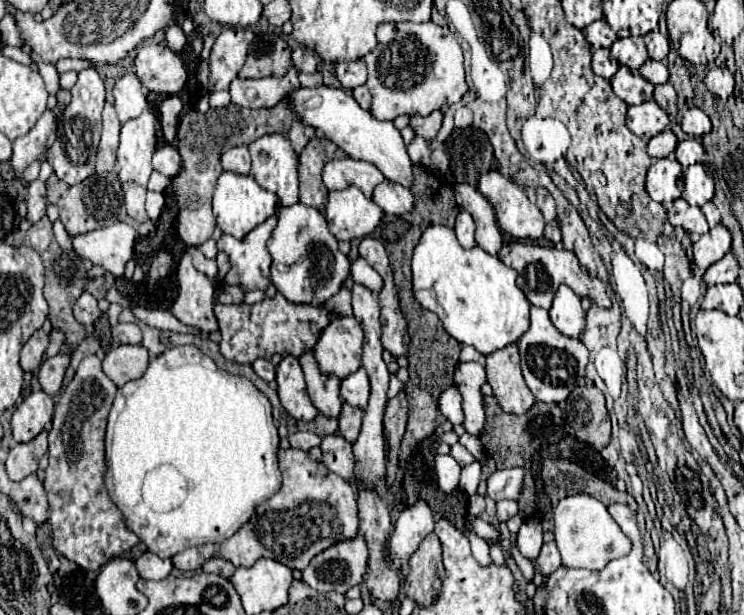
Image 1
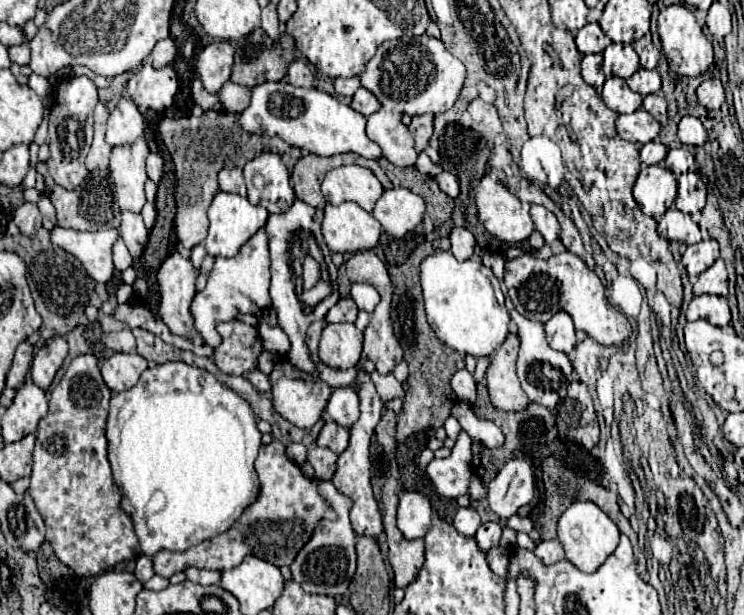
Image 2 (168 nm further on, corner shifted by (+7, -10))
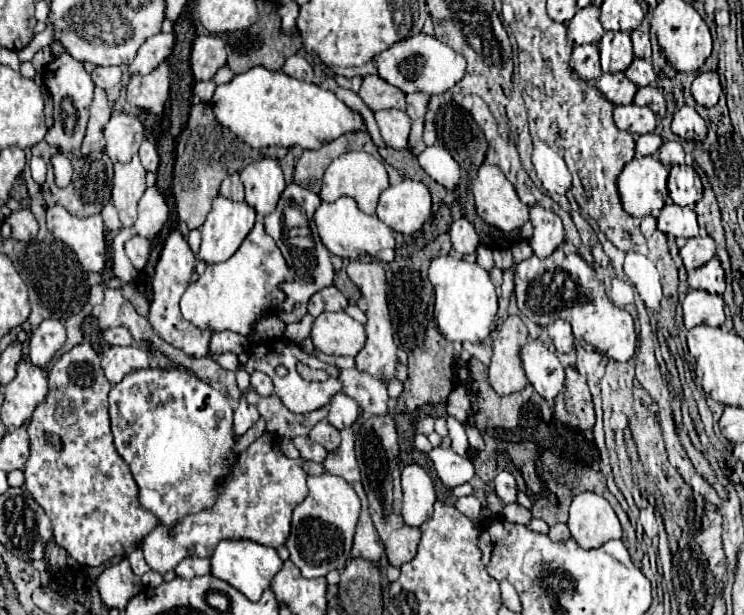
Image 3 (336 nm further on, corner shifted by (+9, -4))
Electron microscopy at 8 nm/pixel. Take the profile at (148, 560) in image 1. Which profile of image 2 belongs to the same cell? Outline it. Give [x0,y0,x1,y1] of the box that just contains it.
[134,556,154,582]

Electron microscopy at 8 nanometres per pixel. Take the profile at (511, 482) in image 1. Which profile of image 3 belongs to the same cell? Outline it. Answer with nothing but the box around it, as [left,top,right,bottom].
[494,470,518,504]

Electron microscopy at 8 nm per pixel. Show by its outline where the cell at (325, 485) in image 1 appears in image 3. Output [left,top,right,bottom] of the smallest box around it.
[142,434,308,574]

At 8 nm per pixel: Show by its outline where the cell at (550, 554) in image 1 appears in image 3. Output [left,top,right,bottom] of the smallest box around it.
[548,524,570,542]

